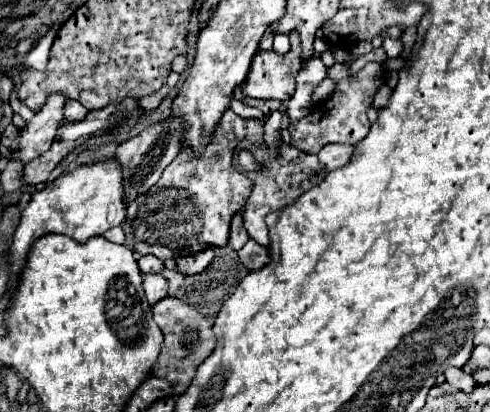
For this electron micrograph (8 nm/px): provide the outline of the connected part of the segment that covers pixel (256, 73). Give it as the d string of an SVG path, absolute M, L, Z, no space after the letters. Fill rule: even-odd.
M291 34L291 52L285 56L273 50L261 50L251 64L251 76L243 84L243 94L251 98L289 100L295 92L295 76L301 70L299 38Z

